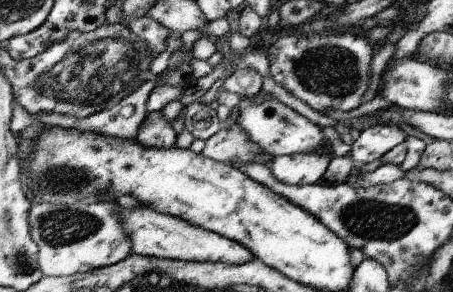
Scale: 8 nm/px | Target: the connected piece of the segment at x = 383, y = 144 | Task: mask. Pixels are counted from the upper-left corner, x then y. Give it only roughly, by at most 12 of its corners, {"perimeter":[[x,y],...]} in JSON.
{"perimeter":[[376,122],[355,135],[350,157],[372,163],[406,140],[396,124]]}

